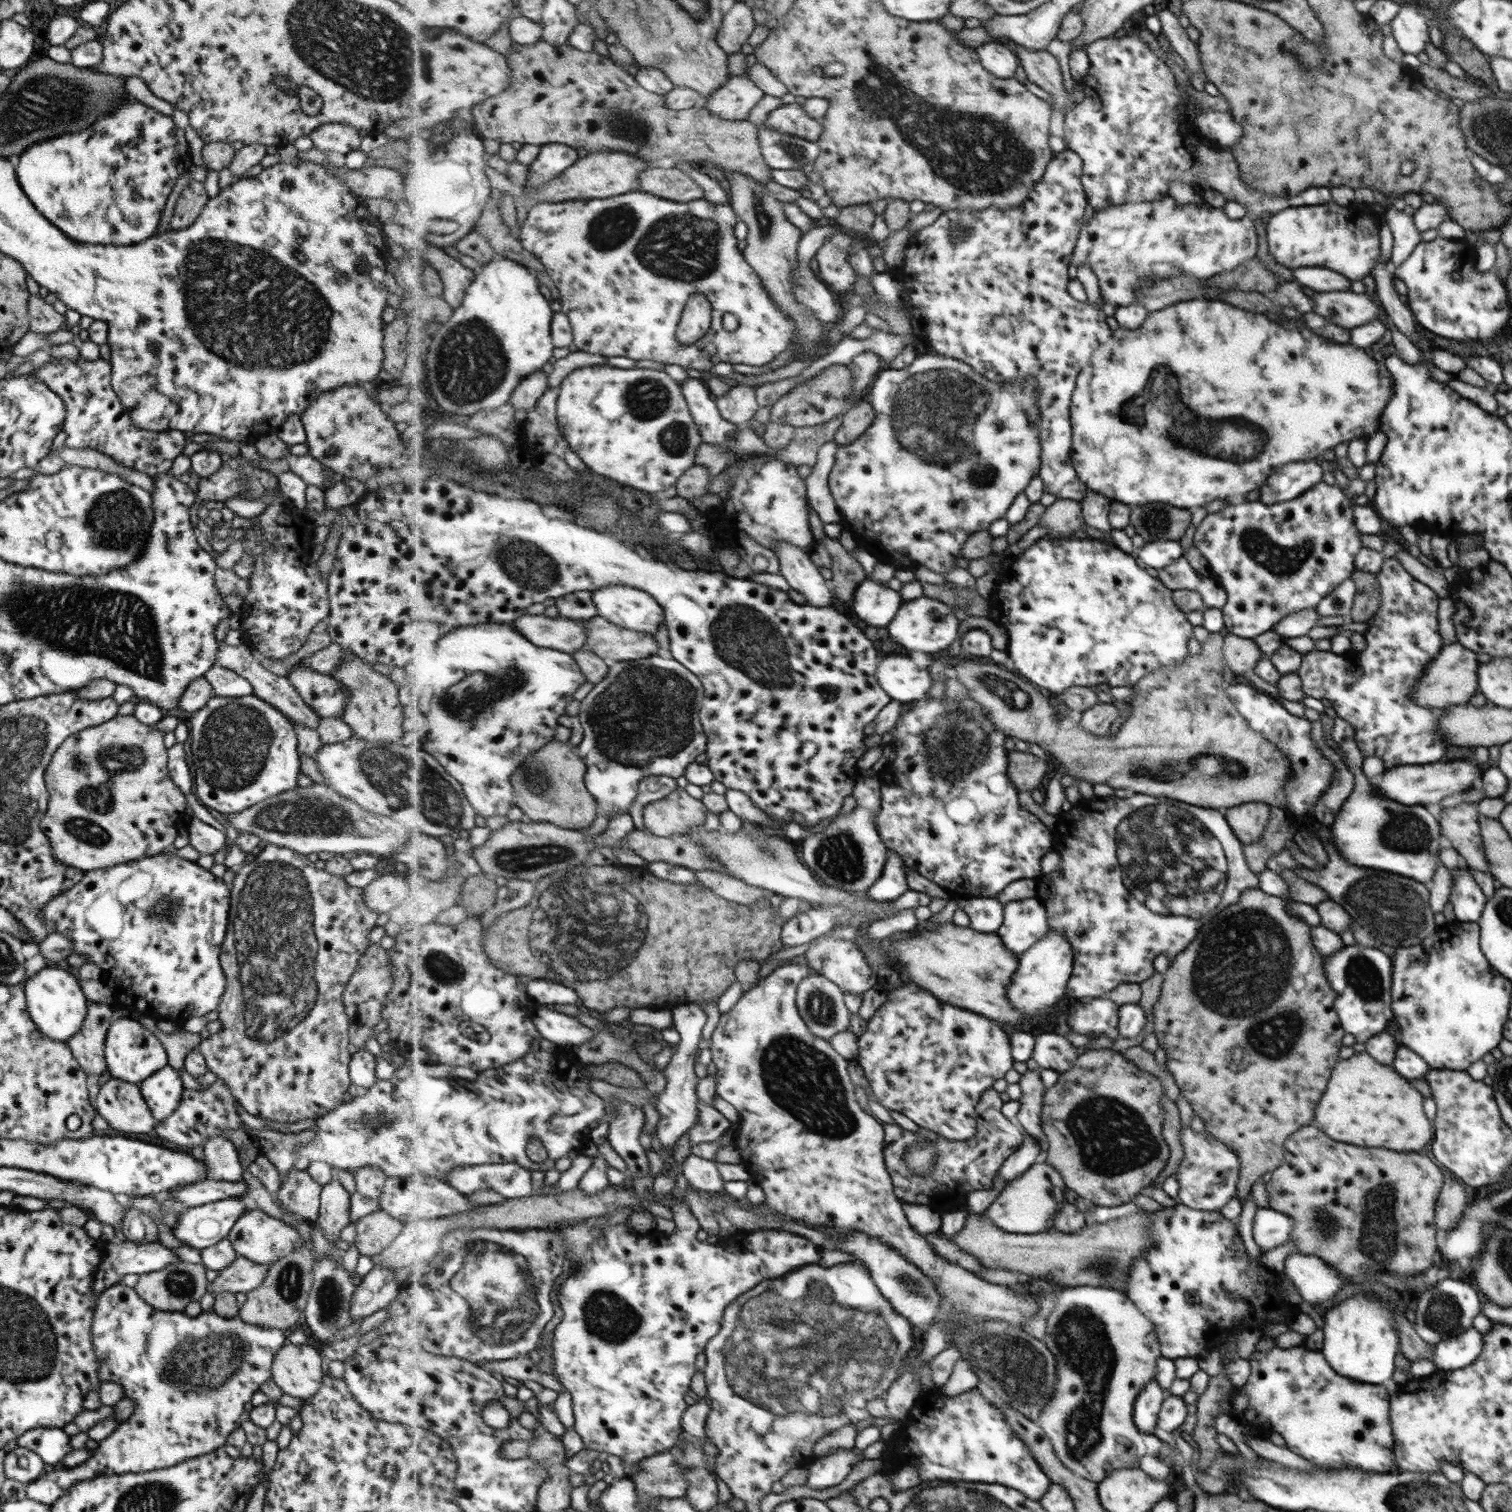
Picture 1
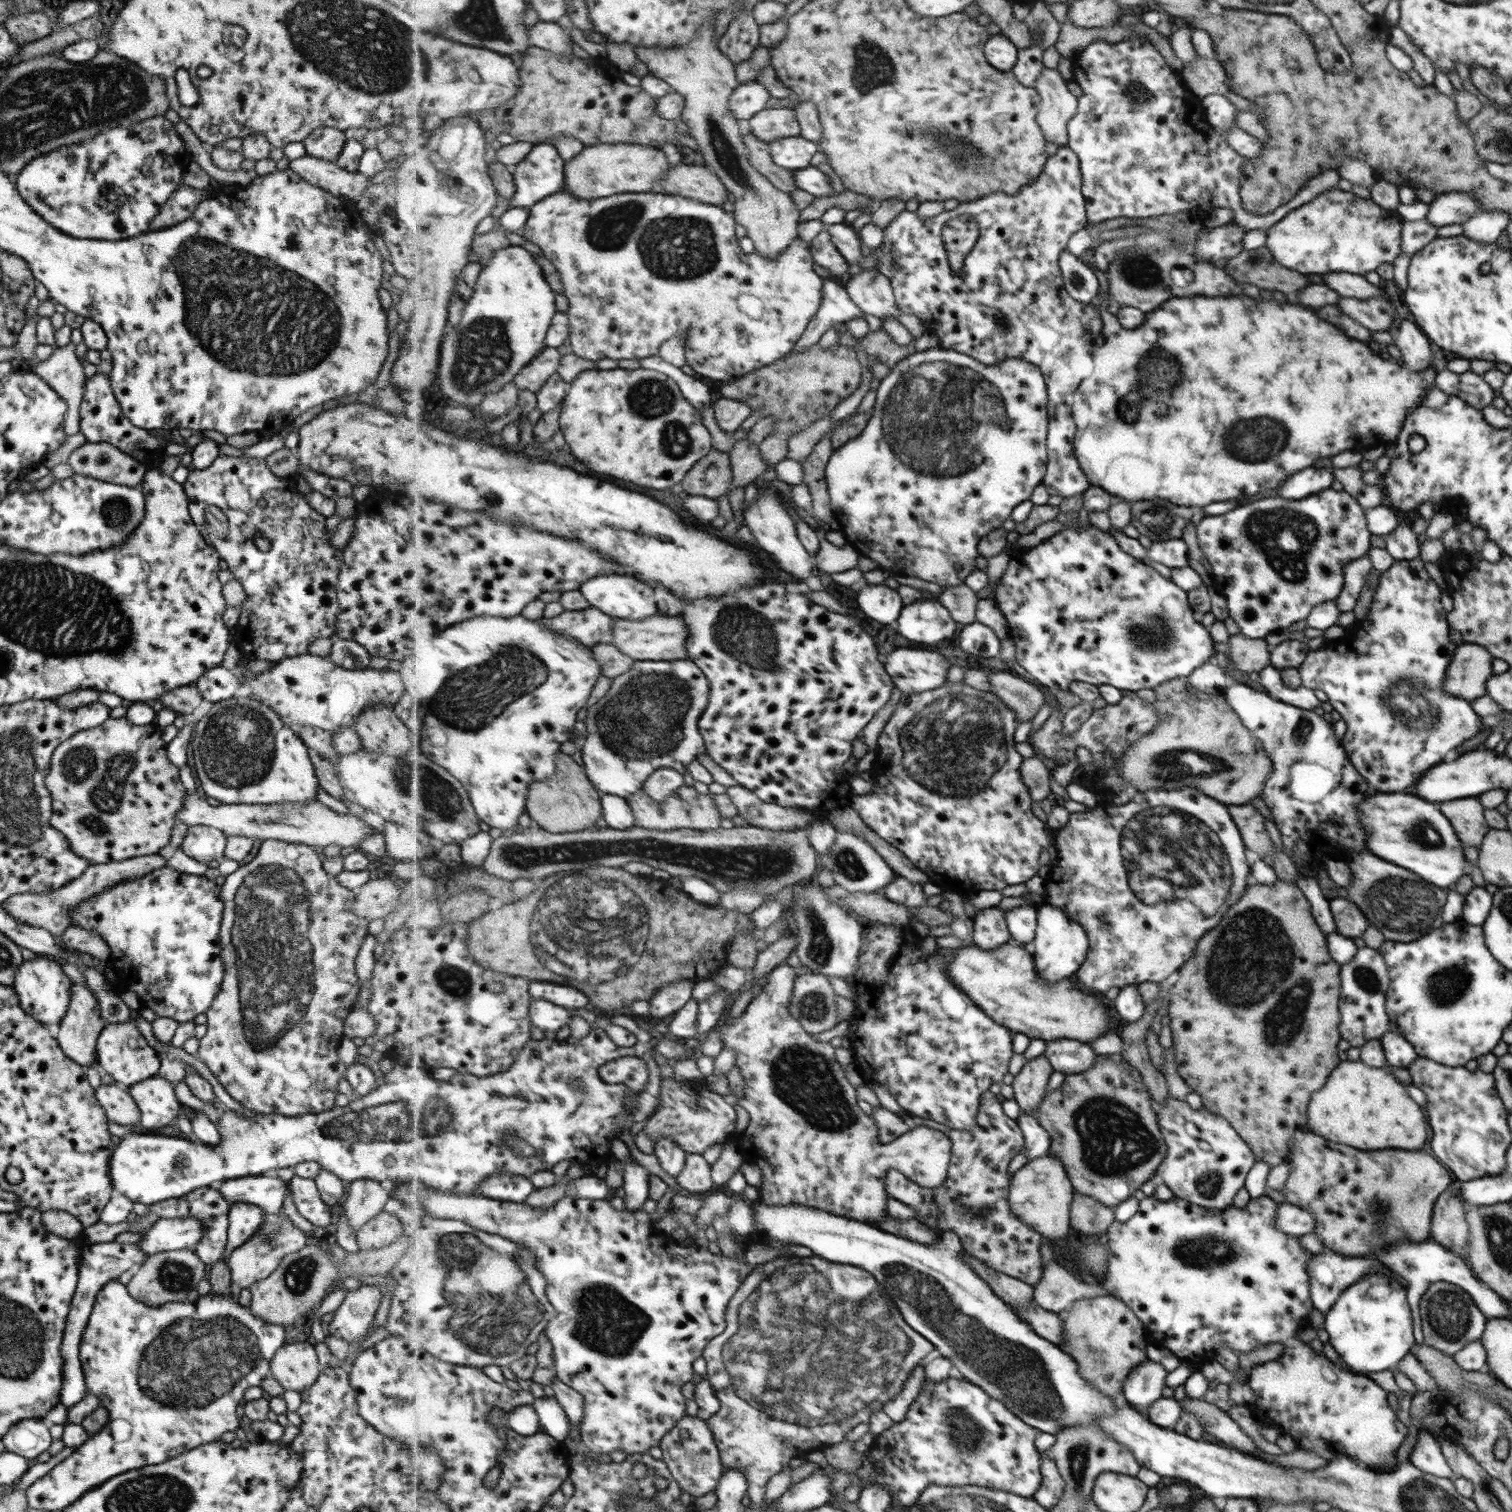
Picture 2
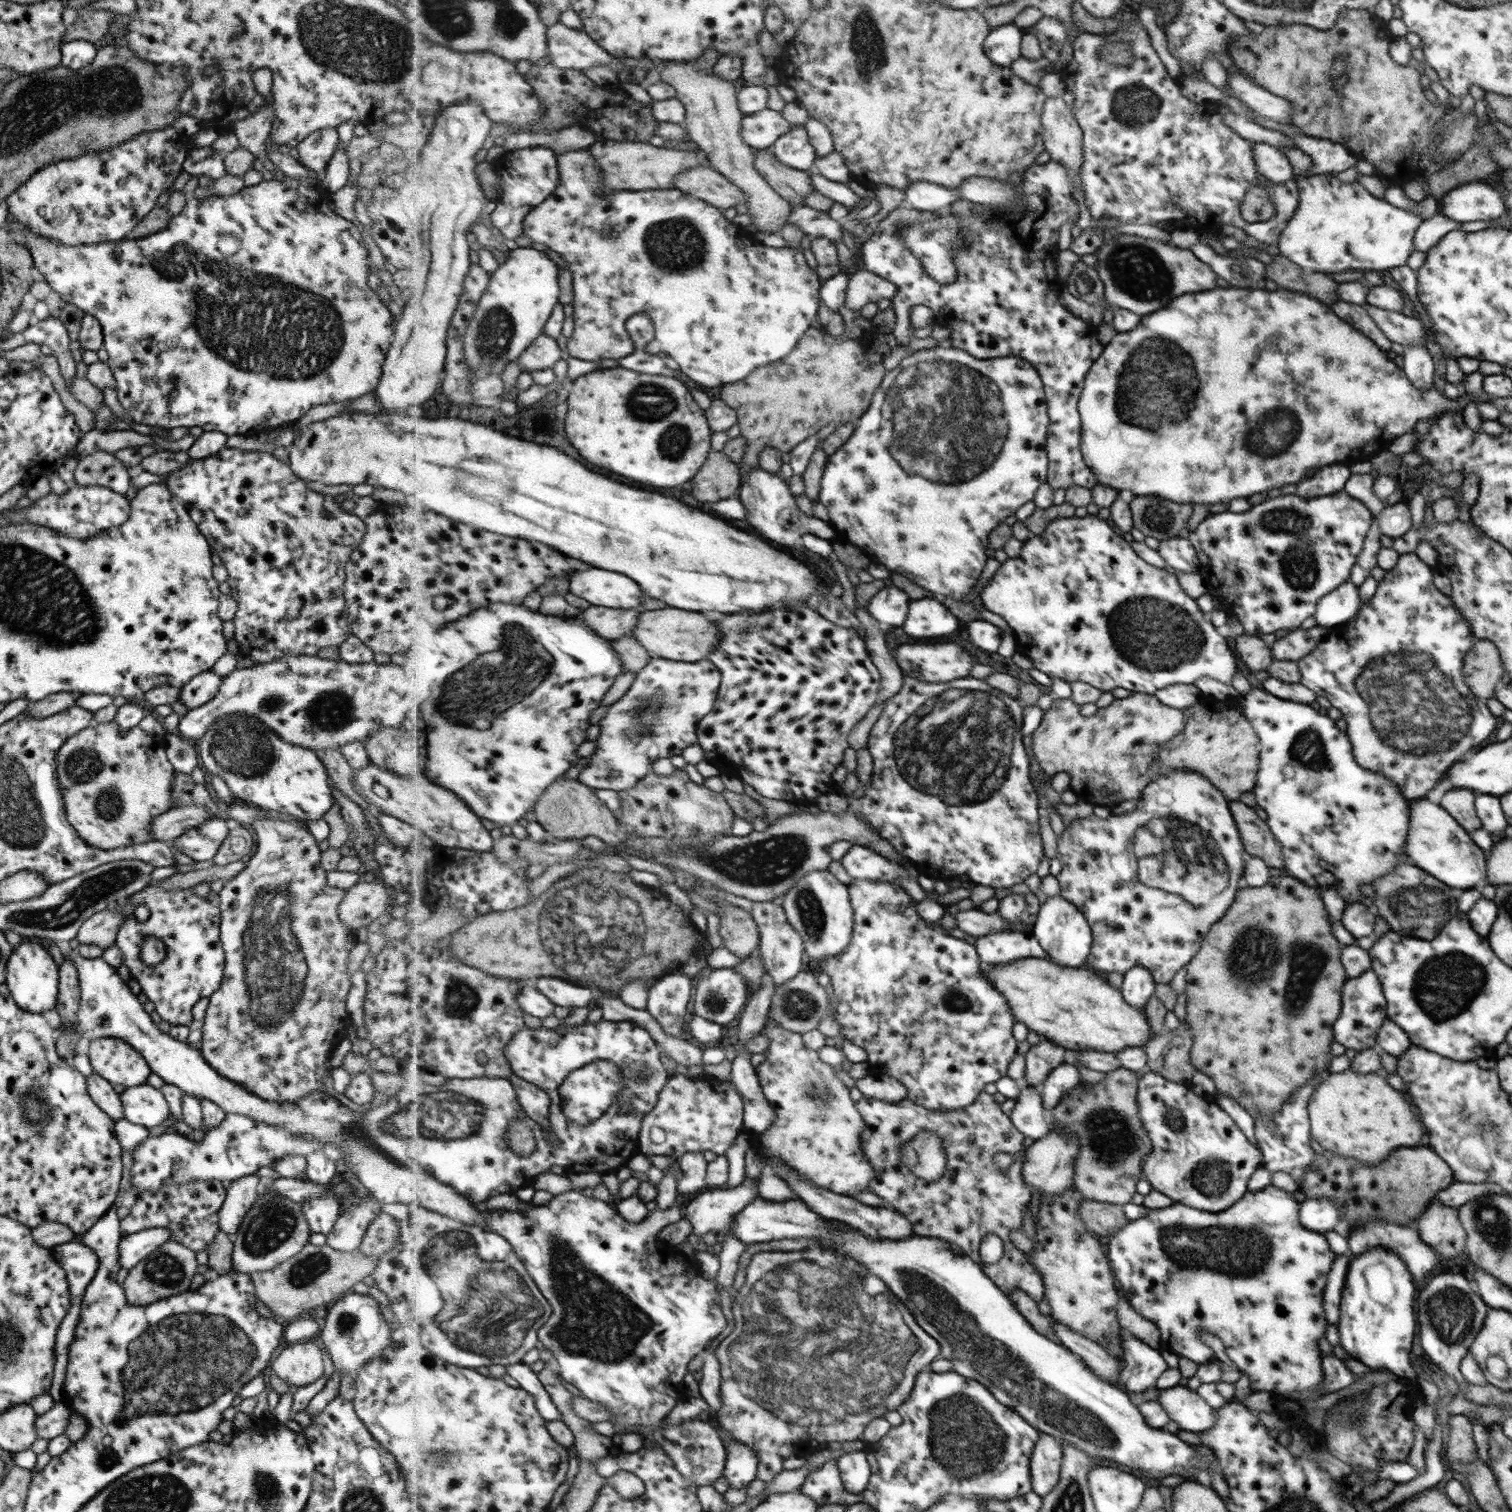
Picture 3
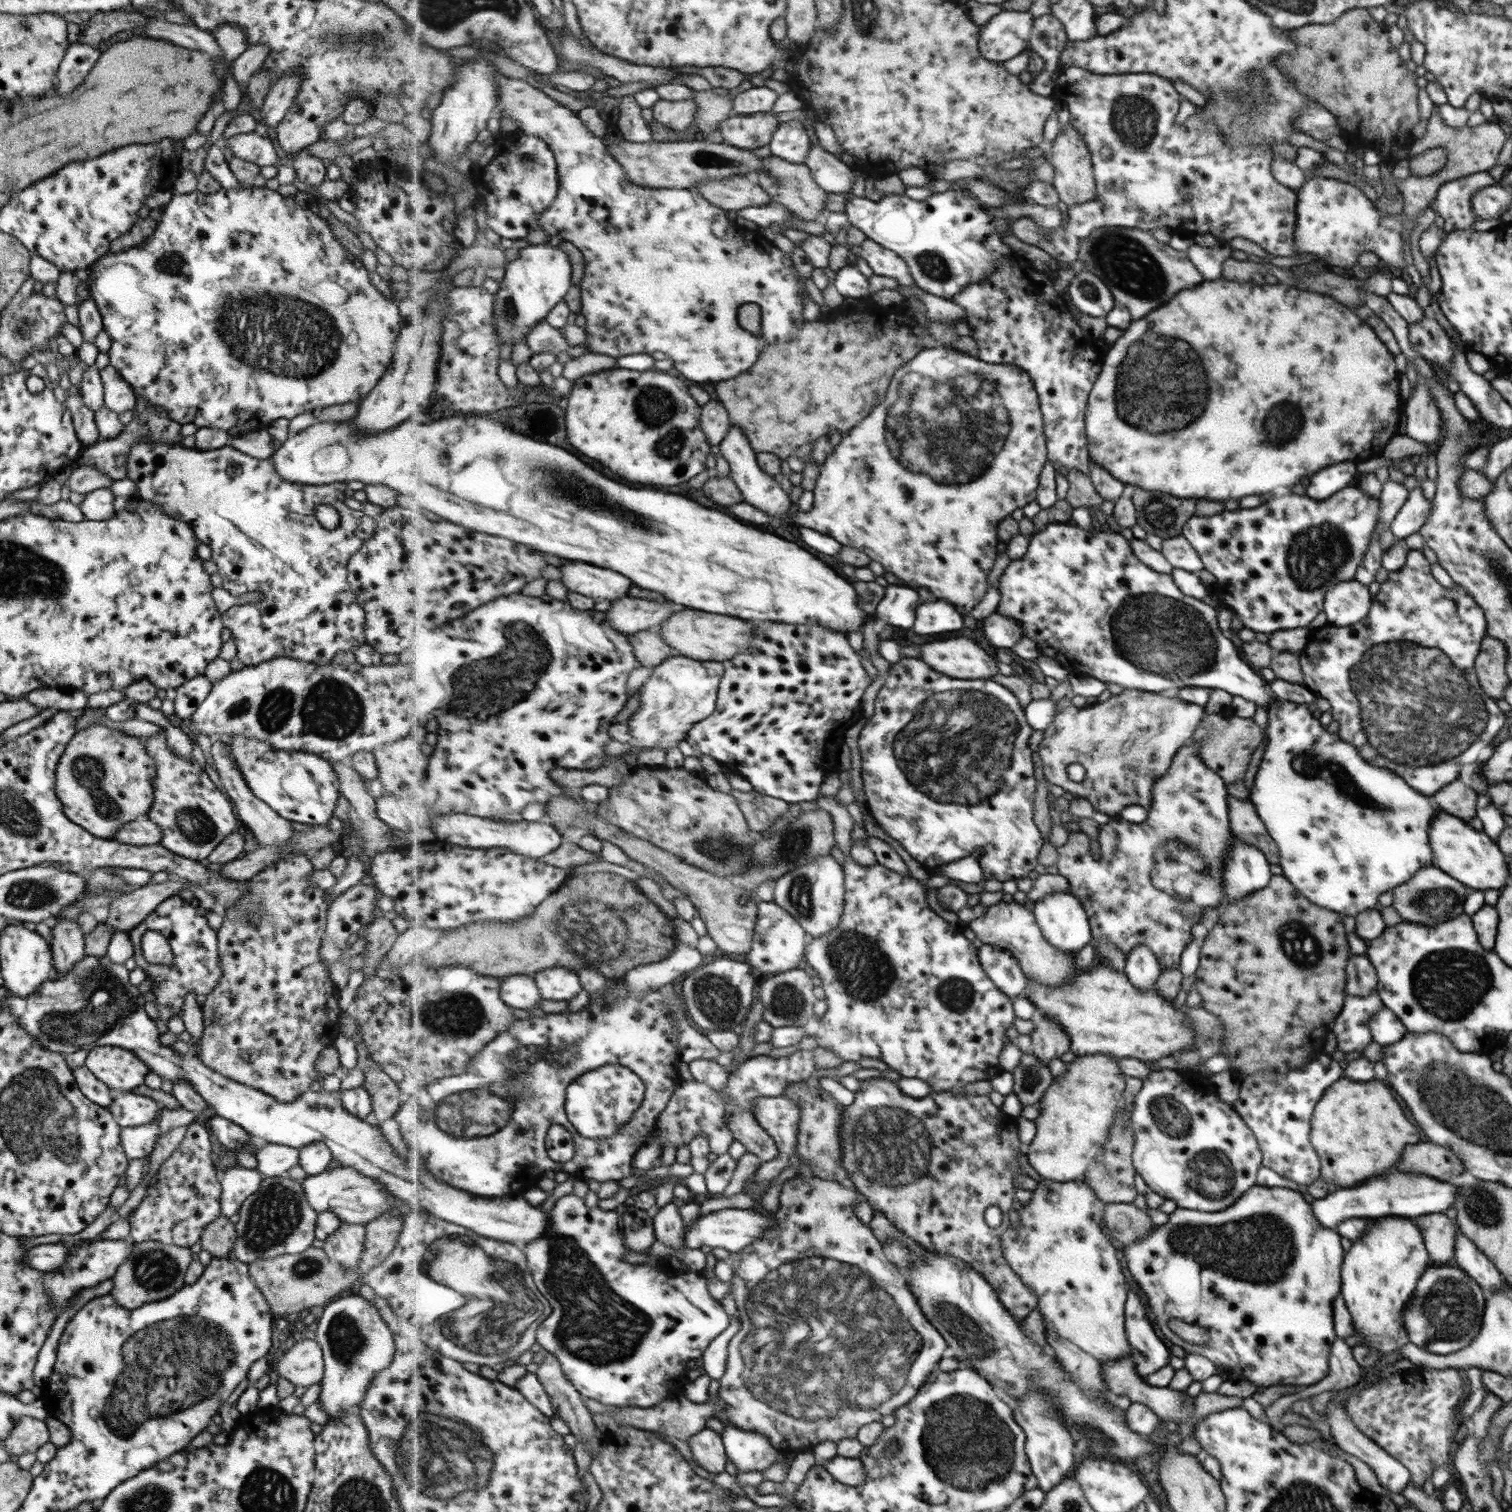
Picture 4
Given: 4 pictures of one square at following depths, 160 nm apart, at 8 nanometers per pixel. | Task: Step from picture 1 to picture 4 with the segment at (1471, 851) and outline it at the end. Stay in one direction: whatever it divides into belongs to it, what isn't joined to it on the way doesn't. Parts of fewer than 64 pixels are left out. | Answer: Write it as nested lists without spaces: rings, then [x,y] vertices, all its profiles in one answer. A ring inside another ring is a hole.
[[[1455,780],[1455,784],[1447,784],[1447,788],[1443,788],[1439,796],[1433,796],[1433,800],[1443,811],[1468,822],[1475,814],[1476,795],[1463,782]]]

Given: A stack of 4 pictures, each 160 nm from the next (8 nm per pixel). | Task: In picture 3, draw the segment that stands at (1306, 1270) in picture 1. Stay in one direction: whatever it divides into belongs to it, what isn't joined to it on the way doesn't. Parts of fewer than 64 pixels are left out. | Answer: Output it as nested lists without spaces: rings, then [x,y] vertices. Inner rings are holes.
[[[1340,1254],[1334,1258],[1331,1268],[1327,1273],[1327,1280],[1323,1287],[1323,1310],[1328,1324],[1336,1325],[1339,1318],[1340,1292],[1344,1285],[1348,1260]]]

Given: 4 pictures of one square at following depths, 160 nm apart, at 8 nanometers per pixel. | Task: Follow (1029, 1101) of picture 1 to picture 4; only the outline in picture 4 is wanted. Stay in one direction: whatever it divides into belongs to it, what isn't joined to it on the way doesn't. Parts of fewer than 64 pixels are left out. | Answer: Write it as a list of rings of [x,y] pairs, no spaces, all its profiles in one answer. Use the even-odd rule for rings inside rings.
[[[1041,1014],[1035,1018],[1035,1028],[1032,1032],[1033,1053],[1047,1064],[1053,1059],[1059,1059],[1071,1049],[1071,1037],[1060,1022],[1053,1017]]]

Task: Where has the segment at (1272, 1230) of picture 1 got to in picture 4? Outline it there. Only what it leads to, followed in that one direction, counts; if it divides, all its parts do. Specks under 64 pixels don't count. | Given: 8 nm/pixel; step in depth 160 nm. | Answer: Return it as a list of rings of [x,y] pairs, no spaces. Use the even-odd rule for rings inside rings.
[[[1389,1172],[1387,1176],[1375,1175],[1369,1180],[1356,1184],[1353,1187],[1341,1188],[1327,1193],[1323,1198],[1314,1199],[1314,1215],[1327,1228],[1334,1229],[1341,1220],[1350,1218],[1382,1218],[1404,1217],[1414,1220],[1416,1217],[1445,1213],[1451,1203],[1457,1198],[1458,1187],[1447,1181],[1435,1180],[1423,1174],[1409,1174],[1409,1172]]]

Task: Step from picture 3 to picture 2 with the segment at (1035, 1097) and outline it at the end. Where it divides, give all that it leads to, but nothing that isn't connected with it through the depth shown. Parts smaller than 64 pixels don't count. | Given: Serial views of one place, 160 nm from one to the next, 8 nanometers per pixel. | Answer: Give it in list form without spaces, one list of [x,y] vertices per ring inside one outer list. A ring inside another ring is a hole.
[[[1023,1112],[1017,1122],[1026,1139],[1023,1149],[1025,1150],[1025,1156],[1028,1161],[1049,1154],[1052,1148],[1051,1136],[1049,1136],[1049,1132],[1039,1124],[1038,1116],[1025,1114],[1025,1112]]]

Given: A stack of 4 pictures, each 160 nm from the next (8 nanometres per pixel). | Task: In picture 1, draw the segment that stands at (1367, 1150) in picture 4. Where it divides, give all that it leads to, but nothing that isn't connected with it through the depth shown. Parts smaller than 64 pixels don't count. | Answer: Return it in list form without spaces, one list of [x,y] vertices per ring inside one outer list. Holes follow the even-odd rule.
[[[1362,1051],[1353,1053],[1347,1059],[1340,1059],[1335,1067],[1335,1076],[1331,1077],[1331,1084],[1326,1084],[1327,1096],[1319,1100],[1319,1112],[1315,1112],[1312,1124],[1322,1130],[1331,1140],[1347,1140],[1347,1144],[1371,1146],[1371,1148],[1391,1148],[1395,1152],[1419,1152],[1423,1146],[1429,1144],[1433,1132],[1429,1120],[1423,1116],[1423,1098],[1421,1094],[1411,1088],[1390,1065],[1379,1064],[1369,1053]]]

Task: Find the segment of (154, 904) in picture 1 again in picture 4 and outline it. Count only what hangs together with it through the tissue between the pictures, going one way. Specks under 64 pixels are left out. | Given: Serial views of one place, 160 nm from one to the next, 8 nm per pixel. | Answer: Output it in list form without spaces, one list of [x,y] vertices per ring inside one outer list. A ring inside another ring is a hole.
[[[177,895],[165,898],[160,904],[146,914],[145,918],[133,929],[128,931],[128,935],[133,947],[132,958],[137,967],[145,971],[146,979],[152,982],[150,992],[155,996],[155,1008],[158,1018],[161,1021],[173,1018],[178,1024],[183,1006],[183,996],[187,992],[197,995],[206,995],[219,980],[220,969],[219,957],[216,949],[216,933],[207,926],[204,917],[204,910],[200,906],[192,906],[187,901]],[[152,930],[158,932],[167,941],[172,954],[172,963],[149,964],[142,955],[140,949],[140,938],[144,932]]]

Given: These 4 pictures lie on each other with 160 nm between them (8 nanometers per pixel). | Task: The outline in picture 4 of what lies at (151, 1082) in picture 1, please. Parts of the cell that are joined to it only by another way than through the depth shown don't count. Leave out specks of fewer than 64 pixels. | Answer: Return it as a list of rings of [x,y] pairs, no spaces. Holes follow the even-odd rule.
[[[131,1092],[115,1096],[108,1108],[120,1128],[149,1124],[158,1118],[161,1110],[161,1105],[159,1107],[151,1098]]]

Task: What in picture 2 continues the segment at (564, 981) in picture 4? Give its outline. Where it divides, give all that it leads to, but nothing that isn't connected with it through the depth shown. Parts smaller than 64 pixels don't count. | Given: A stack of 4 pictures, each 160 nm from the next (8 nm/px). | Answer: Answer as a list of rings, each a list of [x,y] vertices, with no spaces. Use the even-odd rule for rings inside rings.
[[[535,981],[530,984],[530,993],[533,999],[545,999],[553,1004],[568,1008],[583,1008],[590,1003],[582,989],[571,988],[571,985],[560,985],[551,981]]]

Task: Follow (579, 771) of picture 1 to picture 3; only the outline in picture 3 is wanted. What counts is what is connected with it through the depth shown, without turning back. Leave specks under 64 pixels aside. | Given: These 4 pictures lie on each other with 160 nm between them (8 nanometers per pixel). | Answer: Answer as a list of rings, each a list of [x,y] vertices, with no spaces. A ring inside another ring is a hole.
[[[561,776],[541,795],[536,804],[537,821],[551,836],[558,839],[587,838],[596,836],[605,844],[617,844],[627,850],[629,832],[621,832],[620,821],[614,812],[598,797],[596,790],[583,784],[579,778],[565,779]]]

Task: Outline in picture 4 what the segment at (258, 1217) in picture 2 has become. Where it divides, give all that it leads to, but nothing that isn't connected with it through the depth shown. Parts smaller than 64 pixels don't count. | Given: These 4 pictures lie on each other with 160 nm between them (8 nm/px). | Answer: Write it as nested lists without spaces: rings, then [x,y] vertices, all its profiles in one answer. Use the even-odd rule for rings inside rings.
[[[228,1168],[220,1173],[220,1214],[234,1219],[242,1202],[253,1194],[262,1182],[257,1170],[247,1168]]]

